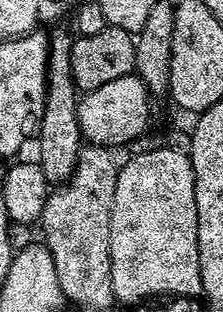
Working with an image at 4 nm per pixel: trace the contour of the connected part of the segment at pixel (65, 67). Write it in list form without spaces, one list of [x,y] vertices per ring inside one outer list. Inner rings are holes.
[[[58,29],[49,34],[50,50],[46,64],[46,102],[44,115],[36,134],[38,141],[38,157],[36,164],[42,168],[46,180],[51,186],[57,187],[68,180],[78,162],[78,150],[84,138],[78,129],[78,102],[79,94],[72,79],[72,37],[69,32]]]

